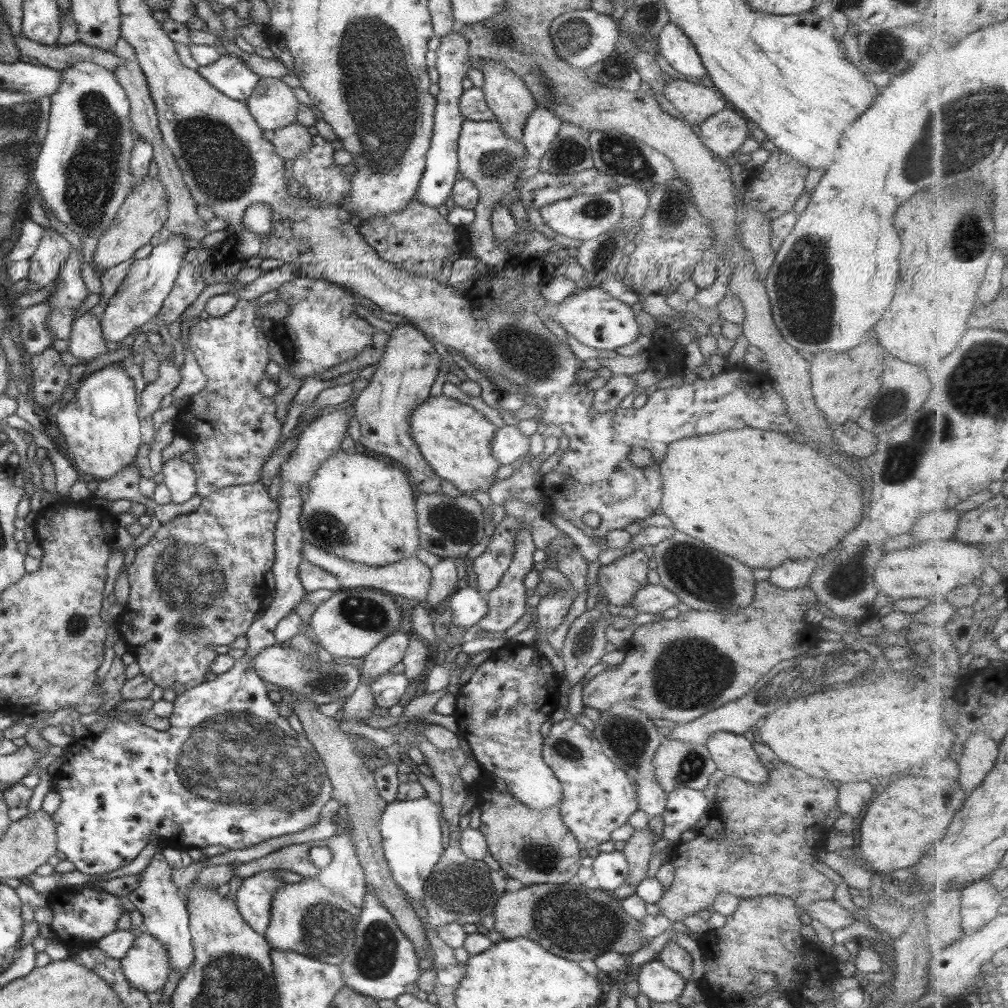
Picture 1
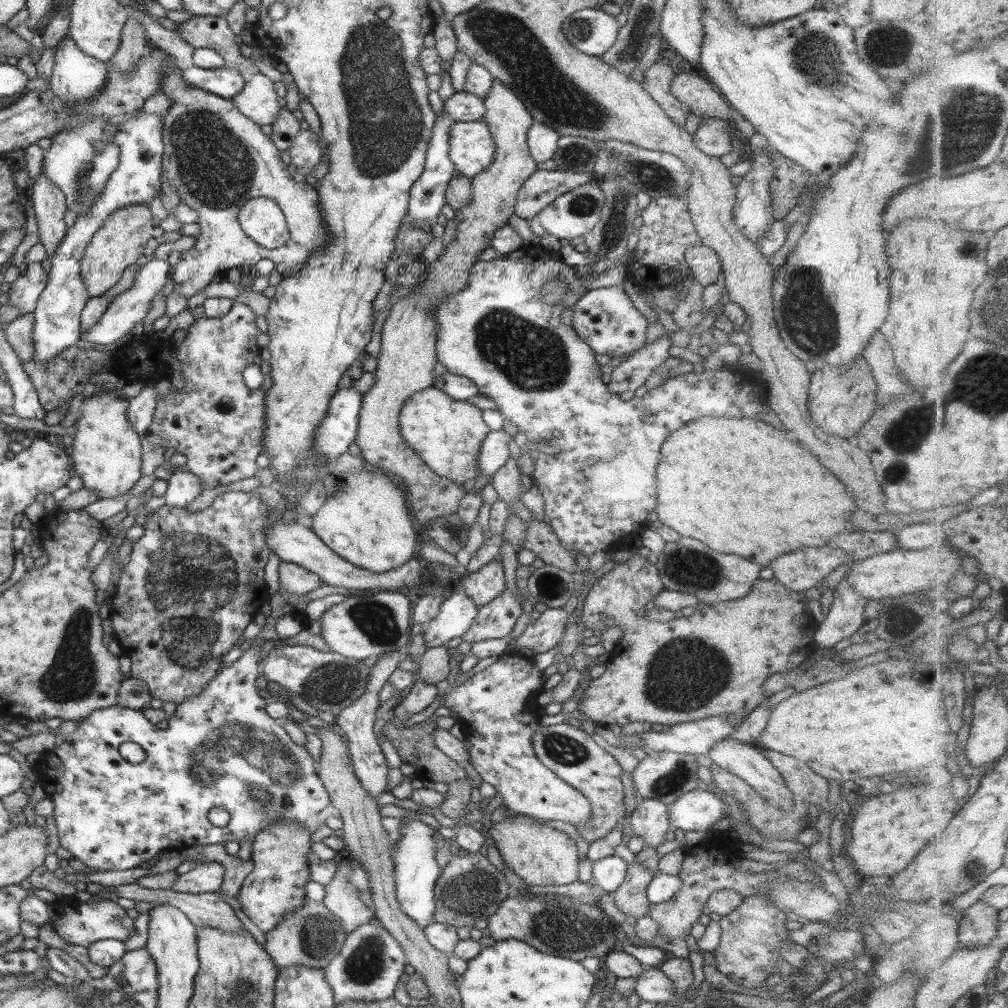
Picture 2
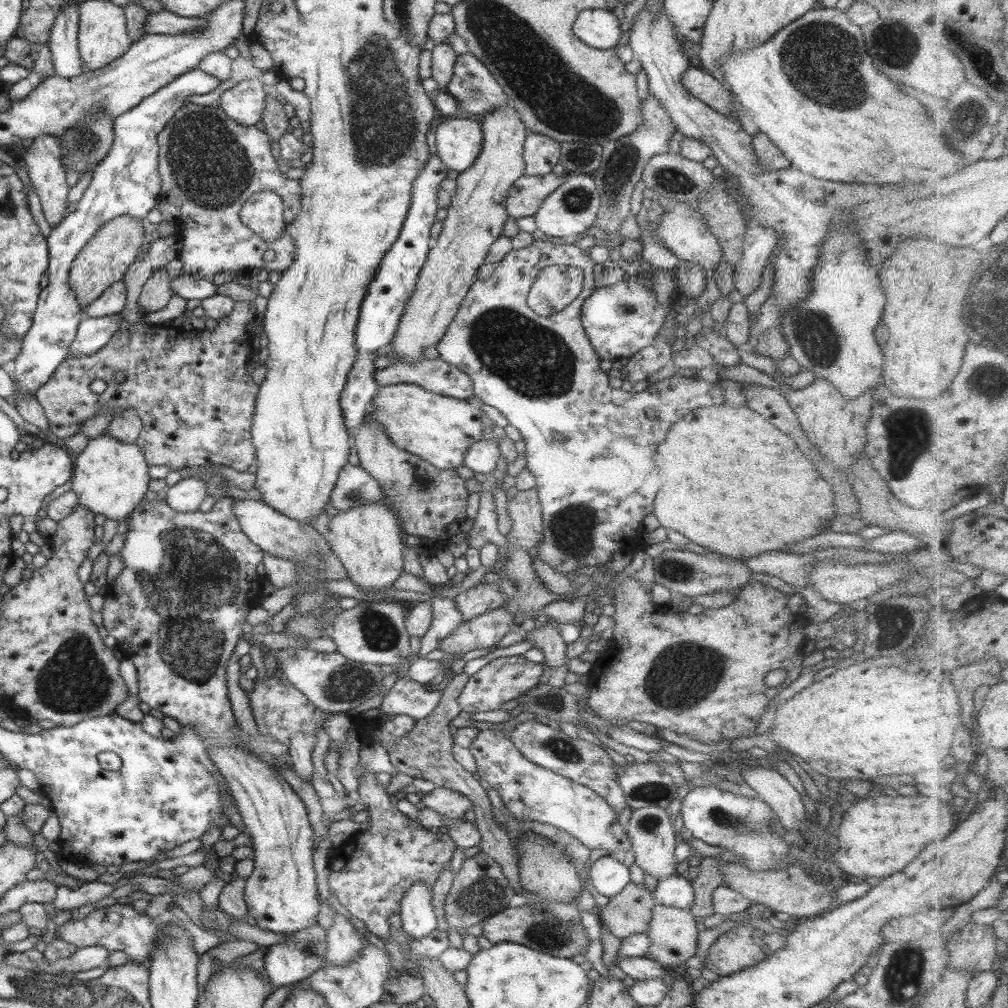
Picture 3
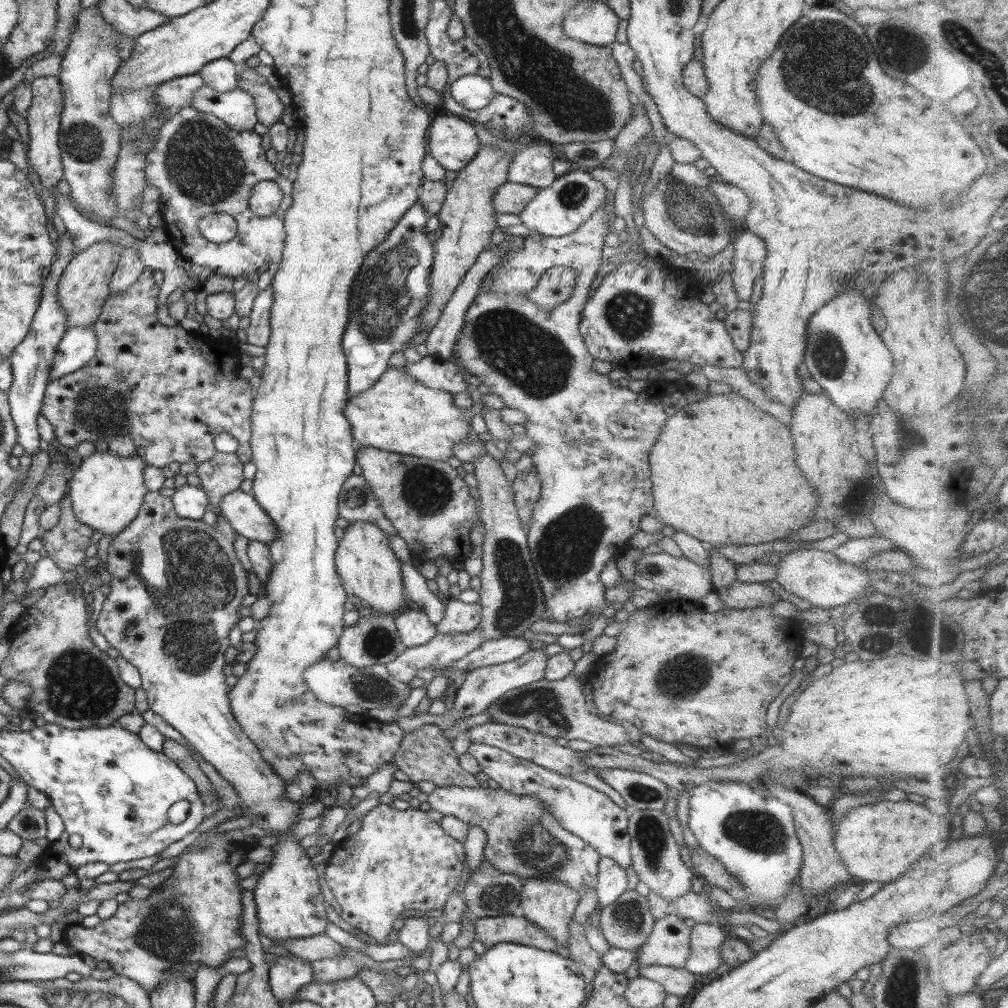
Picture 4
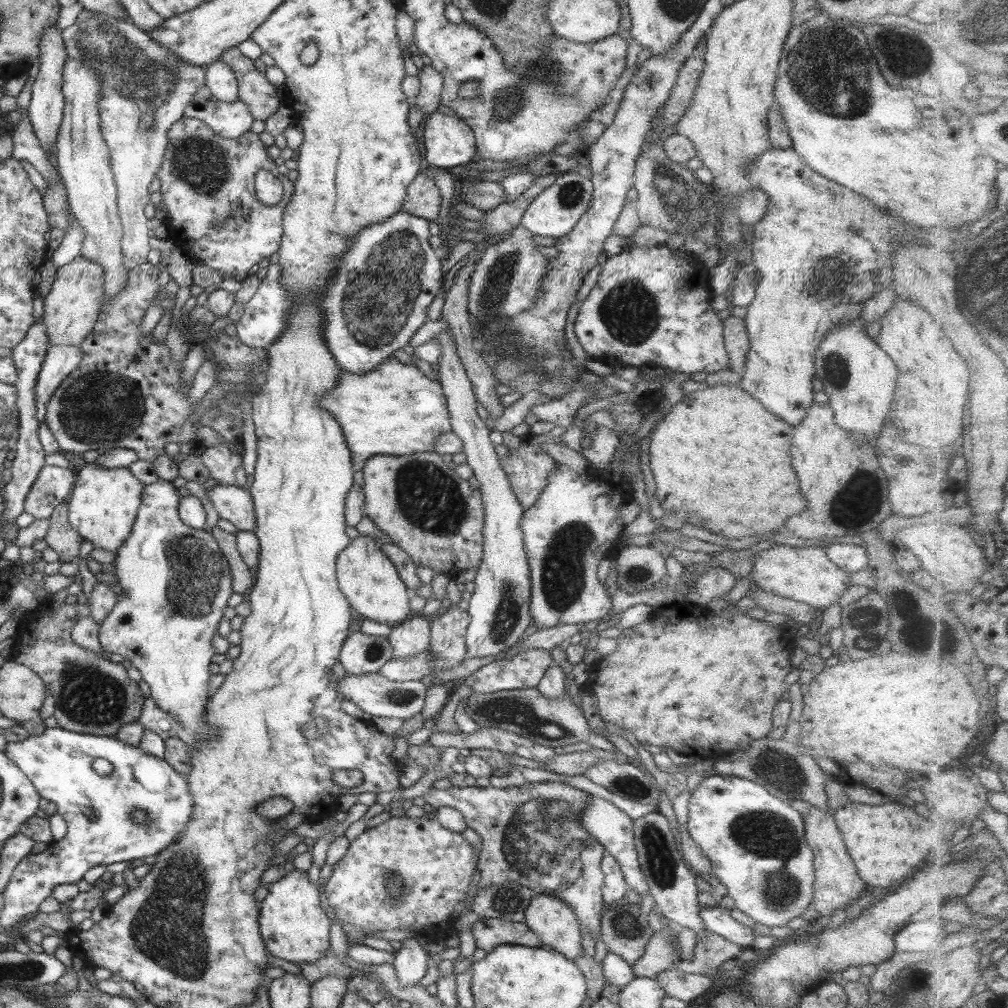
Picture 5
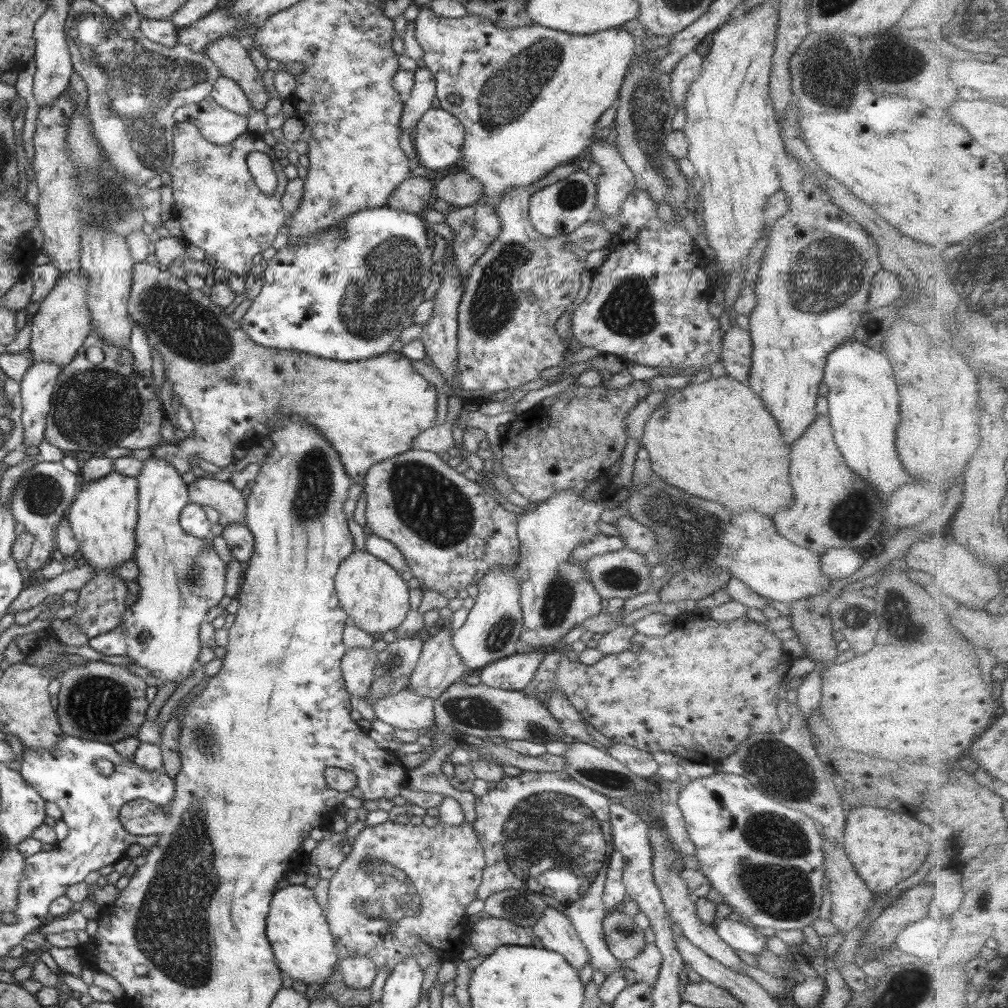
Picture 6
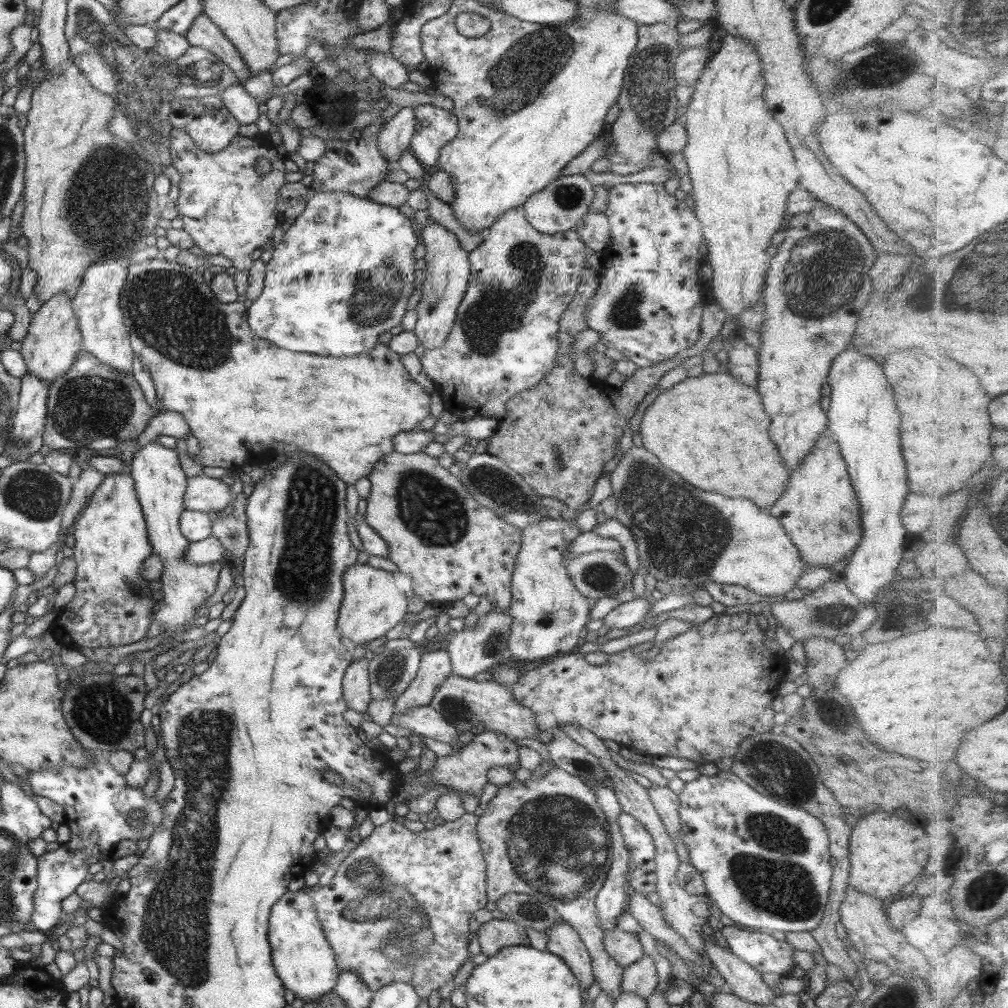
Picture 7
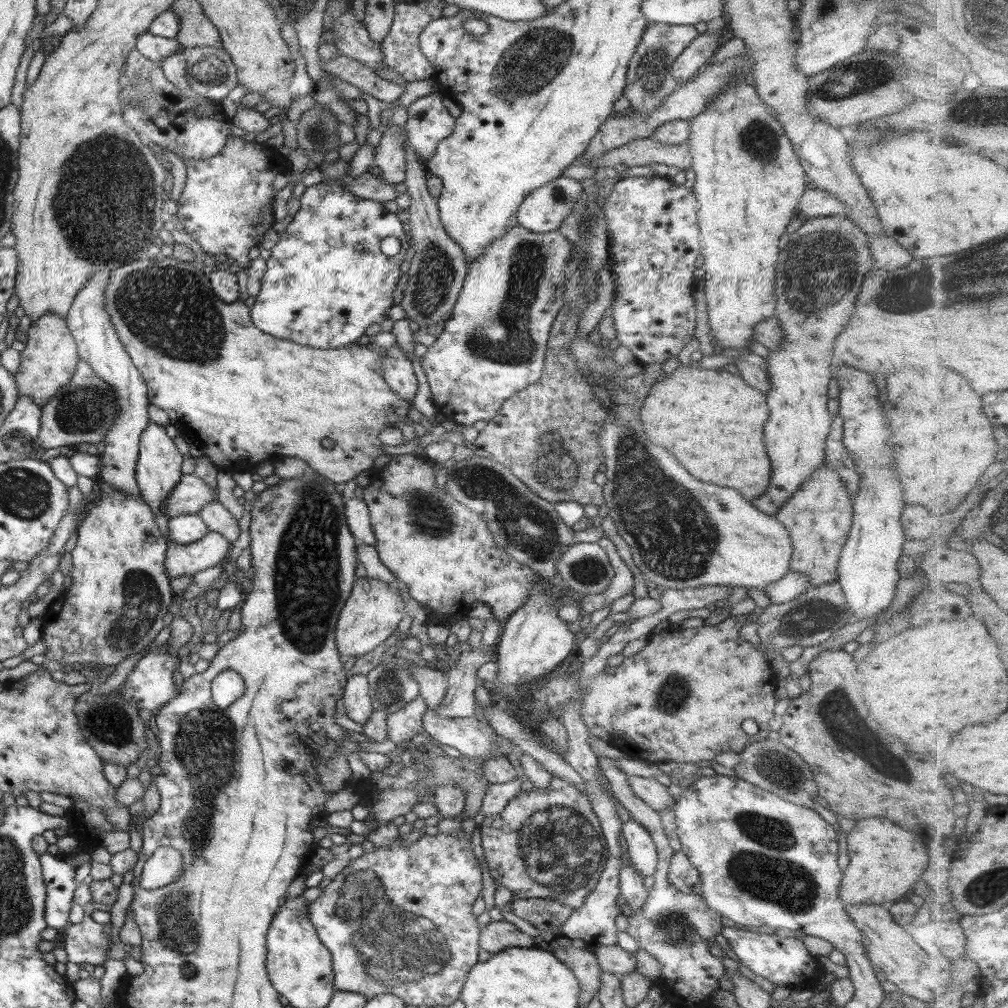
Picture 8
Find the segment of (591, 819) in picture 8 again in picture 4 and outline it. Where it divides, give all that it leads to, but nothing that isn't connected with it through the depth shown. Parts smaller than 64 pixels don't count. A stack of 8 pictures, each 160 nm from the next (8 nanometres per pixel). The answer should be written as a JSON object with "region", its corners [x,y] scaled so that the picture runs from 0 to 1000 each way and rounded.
{"region":[[[432,781],[424,789],[424,798],[438,810],[449,810],[464,819],[475,819],[482,827],[480,850],[488,860],[516,872],[549,870],[576,888],[577,881],[591,878],[592,844],[574,830],[559,823],[554,815],[528,790],[511,790],[497,783]]]}

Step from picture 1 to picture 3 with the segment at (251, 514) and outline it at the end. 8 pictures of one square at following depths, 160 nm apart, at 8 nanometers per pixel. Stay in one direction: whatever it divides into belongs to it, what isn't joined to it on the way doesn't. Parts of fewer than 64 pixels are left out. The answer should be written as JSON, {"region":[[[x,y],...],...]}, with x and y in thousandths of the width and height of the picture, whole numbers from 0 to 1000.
{"region":[[[221,493],[212,497],[209,506],[205,508],[193,506],[186,507],[185,509],[178,509],[175,506],[166,502],[166,499],[161,496],[147,496],[140,495],[140,498],[130,506],[124,517],[128,524],[125,527],[123,541],[118,545],[117,551],[120,552],[124,563],[118,568],[116,573],[111,577],[107,583],[105,595],[99,606],[101,611],[101,621],[106,626],[107,631],[114,634],[114,644],[120,647],[122,653],[132,657],[132,661],[136,666],[136,688],[135,692],[138,696],[146,698],[148,703],[158,704],[162,710],[169,711],[174,714],[178,720],[189,719],[202,734],[202,739],[206,744],[206,751],[209,756],[215,761],[215,766],[219,768],[223,778],[226,780],[226,787],[230,790],[233,800],[235,801],[237,810],[244,821],[244,825],[249,830],[249,841],[251,844],[251,861],[249,867],[242,872],[241,891],[244,897],[245,907],[251,911],[251,915],[256,921],[266,923],[267,925],[287,927],[299,922],[307,921],[313,916],[313,909],[316,903],[316,892],[314,882],[313,880],[313,866],[311,864],[311,856],[309,854],[309,847],[313,842],[313,834],[312,833],[312,826],[305,814],[305,806],[298,792],[291,787],[288,780],[283,776],[279,770],[273,769],[269,763],[257,754],[252,748],[245,746],[236,738],[236,732],[232,724],[235,723],[235,718],[231,712],[229,700],[225,693],[224,671],[223,663],[226,653],[232,647],[237,630],[240,629],[239,621],[243,619],[243,612],[249,603],[257,600],[257,594],[260,591],[260,576],[261,574],[253,568],[255,560],[260,558],[261,547],[251,540],[244,530],[239,526],[235,513],[232,511],[231,501],[233,495],[230,493]]]}

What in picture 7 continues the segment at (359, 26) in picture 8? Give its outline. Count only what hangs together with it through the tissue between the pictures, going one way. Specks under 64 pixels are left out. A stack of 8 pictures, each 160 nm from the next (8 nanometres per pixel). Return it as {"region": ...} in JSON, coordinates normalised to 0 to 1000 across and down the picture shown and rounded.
{"region":[[[365,49],[366,69],[376,81],[386,87],[396,87],[405,79],[405,69],[395,60],[392,60],[388,54],[374,53]]]}

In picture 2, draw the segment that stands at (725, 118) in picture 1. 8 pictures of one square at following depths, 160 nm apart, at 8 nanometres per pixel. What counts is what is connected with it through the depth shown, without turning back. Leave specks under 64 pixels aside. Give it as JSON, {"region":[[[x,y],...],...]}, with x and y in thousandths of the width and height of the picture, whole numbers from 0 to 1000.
{"region":[[[704,117],[697,120],[687,134],[688,144],[705,157],[712,157],[725,150],[725,131],[723,121]]]}

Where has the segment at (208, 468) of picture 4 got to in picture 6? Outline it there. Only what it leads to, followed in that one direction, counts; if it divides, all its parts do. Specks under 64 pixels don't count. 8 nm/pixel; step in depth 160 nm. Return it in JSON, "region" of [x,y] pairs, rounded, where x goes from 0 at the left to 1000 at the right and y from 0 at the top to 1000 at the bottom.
{"region":[[[143,260],[133,261],[131,264],[131,281],[128,290],[128,297],[126,297],[125,308],[127,310],[127,315],[130,318],[139,321],[144,328],[148,338],[150,346],[154,346],[161,353],[163,362],[163,373],[168,375],[171,383],[171,393],[178,395],[179,403],[184,404],[187,407],[187,412],[191,421],[191,435],[186,435],[184,438],[177,440],[179,448],[176,446],[168,445],[151,446],[149,452],[151,454],[157,454],[167,458],[174,466],[177,467],[177,471],[180,472],[183,468],[188,467],[188,460],[193,458],[195,460],[195,454],[200,454],[217,464],[225,462],[233,457],[229,451],[231,445],[241,445],[255,441],[257,438],[264,436],[266,427],[263,417],[265,413],[269,413],[271,409],[281,409],[281,411],[297,411],[305,421],[311,421],[318,431],[320,435],[324,435],[324,438],[328,440],[328,444],[334,447],[336,456],[344,467],[346,474],[349,476],[349,480],[359,480],[361,470],[364,465],[373,458],[383,454],[390,454],[400,448],[404,448],[408,445],[408,439],[414,432],[418,431],[424,424],[429,424],[432,419],[432,384],[426,379],[422,378],[418,372],[413,370],[408,364],[407,356],[402,355],[397,349],[385,348],[382,351],[365,355],[364,357],[356,357],[350,359],[336,359],[330,357],[324,357],[322,355],[316,355],[305,350],[298,350],[297,348],[290,347],[277,347],[263,345],[262,343],[255,343],[236,323],[236,320],[229,318],[227,313],[221,311],[221,307],[215,305],[213,302],[207,299],[206,294],[199,291],[198,288],[189,288],[183,279],[176,277],[170,272],[166,265],[156,265],[148,263]]]}

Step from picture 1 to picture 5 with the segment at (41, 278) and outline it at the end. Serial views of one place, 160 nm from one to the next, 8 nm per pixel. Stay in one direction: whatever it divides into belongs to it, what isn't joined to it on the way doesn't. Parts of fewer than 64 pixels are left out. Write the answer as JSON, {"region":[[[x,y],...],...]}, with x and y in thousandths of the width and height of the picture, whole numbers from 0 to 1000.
{"region":[[[52,24],[44,30],[42,38],[40,38],[39,69],[31,83],[30,99],[26,108],[26,114],[33,133],[46,155],[56,149],[56,135],[62,120],[63,97],[61,93],[61,82],[62,67],[65,58],[65,50],[60,31],[56,24]]]}

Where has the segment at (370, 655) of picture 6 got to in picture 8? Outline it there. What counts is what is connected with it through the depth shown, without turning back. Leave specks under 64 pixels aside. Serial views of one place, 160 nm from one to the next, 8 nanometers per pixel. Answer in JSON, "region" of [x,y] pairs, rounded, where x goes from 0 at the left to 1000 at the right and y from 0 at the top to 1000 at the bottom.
{"region":[[[350,669],[343,674],[339,688],[342,710],[359,721],[367,712],[371,711],[365,686],[363,671]]]}

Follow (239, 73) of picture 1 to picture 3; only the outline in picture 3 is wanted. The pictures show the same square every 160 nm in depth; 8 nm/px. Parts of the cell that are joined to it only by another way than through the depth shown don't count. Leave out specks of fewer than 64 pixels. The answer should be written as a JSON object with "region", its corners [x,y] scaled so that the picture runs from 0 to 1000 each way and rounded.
{"region":[[[196,66],[190,67],[111,119],[112,137],[107,153],[91,168],[90,180],[78,200],[75,200],[76,206],[71,211],[67,210],[46,236],[46,282],[39,293],[40,300],[38,308],[34,309],[33,321],[21,334],[21,347],[13,357],[11,375],[15,379],[15,390],[34,393],[36,387],[51,375],[55,364],[67,354],[68,342],[73,338],[78,319],[84,314],[67,283],[68,267],[74,253],[102,222],[123,213],[140,218],[160,200],[160,181],[156,173],[157,133],[172,112],[186,101],[186,95],[205,93],[217,83],[217,78],[203,73]]]}

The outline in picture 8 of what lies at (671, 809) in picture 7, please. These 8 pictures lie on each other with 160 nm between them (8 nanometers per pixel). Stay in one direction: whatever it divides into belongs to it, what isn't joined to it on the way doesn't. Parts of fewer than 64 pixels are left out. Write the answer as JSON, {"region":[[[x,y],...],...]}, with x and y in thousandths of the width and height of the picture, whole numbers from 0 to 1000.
{"region":[[[622,770],[622,778],[624,778],[626,786],[648,804],[660,804],[665,798],[667,801],[668,798],[671,798],[663,786],[663,782],[654,778],[649,771]]]}

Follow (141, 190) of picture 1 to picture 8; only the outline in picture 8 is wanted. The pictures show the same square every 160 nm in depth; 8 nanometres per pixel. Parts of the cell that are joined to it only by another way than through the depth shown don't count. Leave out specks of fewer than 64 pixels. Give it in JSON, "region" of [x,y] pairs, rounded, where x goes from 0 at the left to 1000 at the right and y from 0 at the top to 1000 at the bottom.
{"region":[[[47,309],[31,319],[26,330],[27,337],[24,346],[20,348],[20,362],[14,375],[19,393],[28,393],[41,405],[63,380],[68,379],[79,355],[74,336],[66,325],[63,313]]]}

